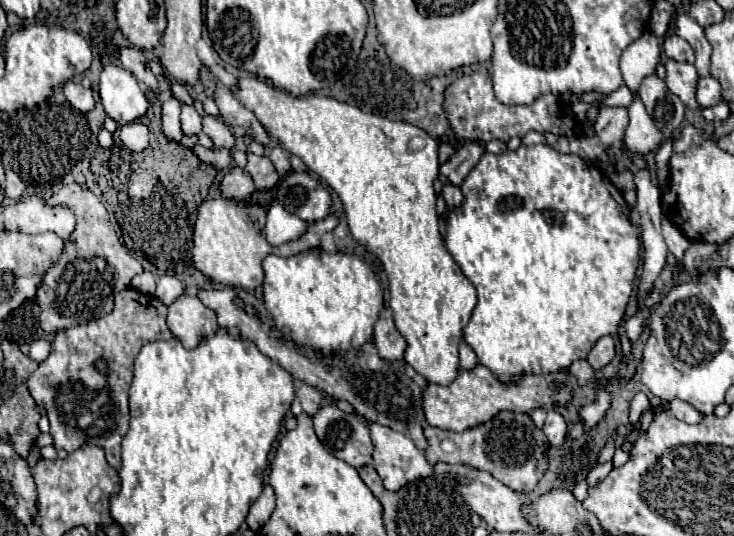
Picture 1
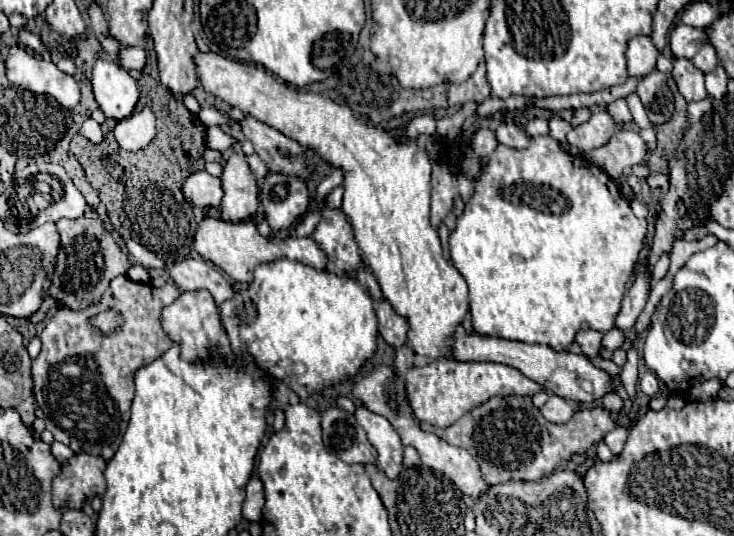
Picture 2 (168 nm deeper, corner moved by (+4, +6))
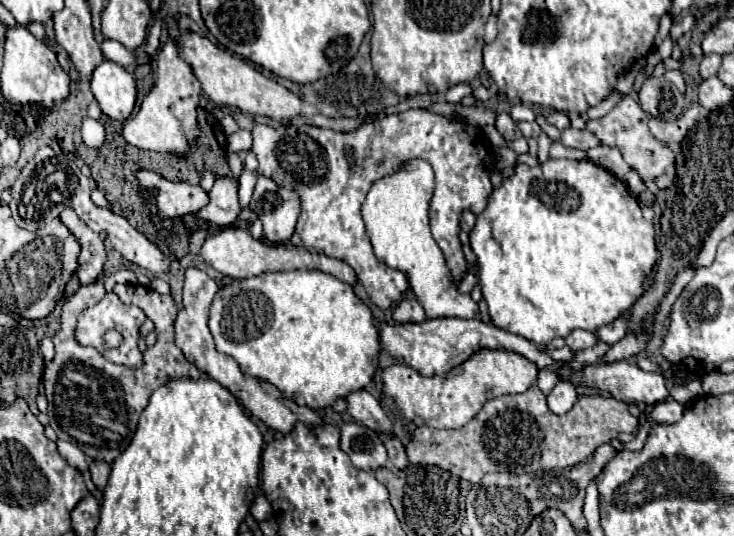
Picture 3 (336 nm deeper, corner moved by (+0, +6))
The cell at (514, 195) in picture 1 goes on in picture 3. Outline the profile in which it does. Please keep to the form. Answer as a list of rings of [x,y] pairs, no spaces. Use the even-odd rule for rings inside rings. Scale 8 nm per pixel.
[[[554,159],[554,161],[546,161],[544,165],[538,165],[538,167],[518,165],[516,173],[512,177],[508,177],[502,183],[502,187],[494,189],[488,207],[484,209],[482,215],[478,215],[476,225],[470,233],[470,245],[472,245],[472,251],[478,259],[478,269],[480,269],[478,279],[480,279],[482,295],[484,295],[488,309],[490,309],[492,323],[504,331],[528,337],[528,341],[538,343],[538,345],[548,345],[556,337],[568,337],[574,329],[586,329],[586,331],[594,333],[598,327],[608,325],[614,319],[618,319],[644,293],[644,281],[650,275],[650,271],[658,259],[656,241],[654,241],[654,225],[642,217],[638,201],[628,193],[626,185],[618,177],[614,177],[604,167],[594,165],[590,159],[580,159],[580,161]]]

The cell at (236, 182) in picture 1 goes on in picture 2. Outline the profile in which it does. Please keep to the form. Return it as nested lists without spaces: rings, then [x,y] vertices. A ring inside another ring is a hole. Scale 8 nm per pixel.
[[[206,171],[192,173],[186,179],[182,193],[192,205],[200,205],[200,207],[216,207],[216,205],[220,205],[222,197],[224,197],[220,179],[208,175]]]

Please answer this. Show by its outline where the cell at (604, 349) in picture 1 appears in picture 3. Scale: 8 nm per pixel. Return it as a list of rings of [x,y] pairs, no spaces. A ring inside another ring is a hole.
[[[576,329],[576,331],[572,331],[572,333],[566,337],[566,345],[568,345],[572,351],[588,349],[588,347],[594,347],[596,343],[598,343],[596,335],[590,333],[590,331],[582,331],[582,329]]]

